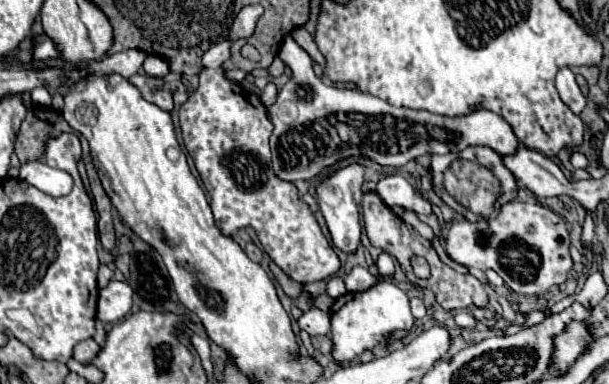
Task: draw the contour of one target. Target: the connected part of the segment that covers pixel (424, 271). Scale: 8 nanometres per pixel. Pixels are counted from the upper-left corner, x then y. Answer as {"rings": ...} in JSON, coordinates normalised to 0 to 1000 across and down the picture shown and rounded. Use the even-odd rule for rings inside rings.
{"rings":[[[693,669],[675,672],[678,706],[688,724],[704,724],[708,719],[706,695],[701,680]]]}

